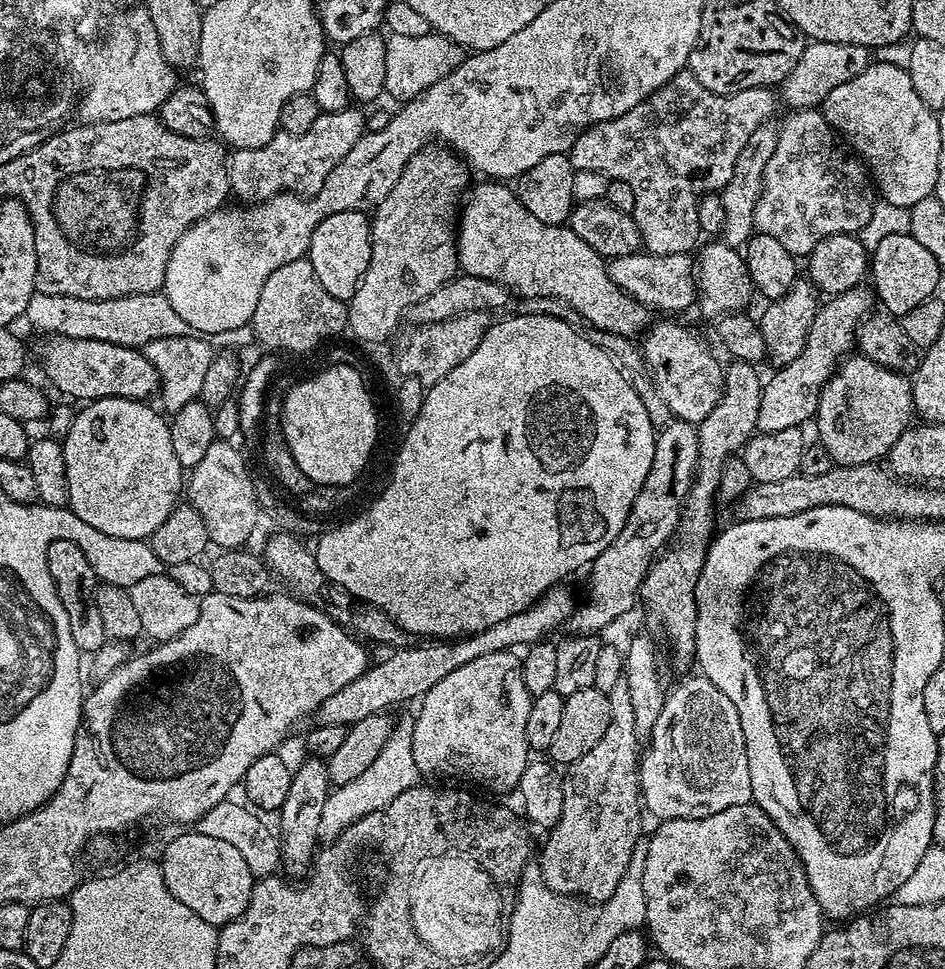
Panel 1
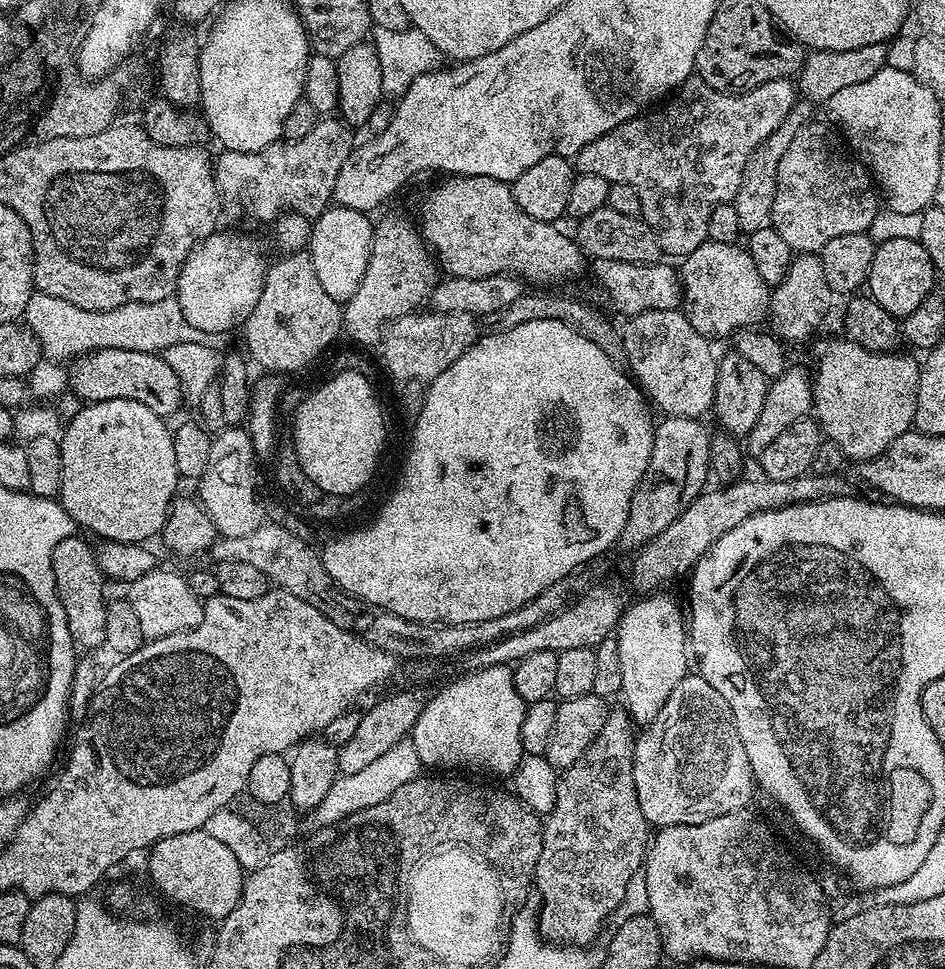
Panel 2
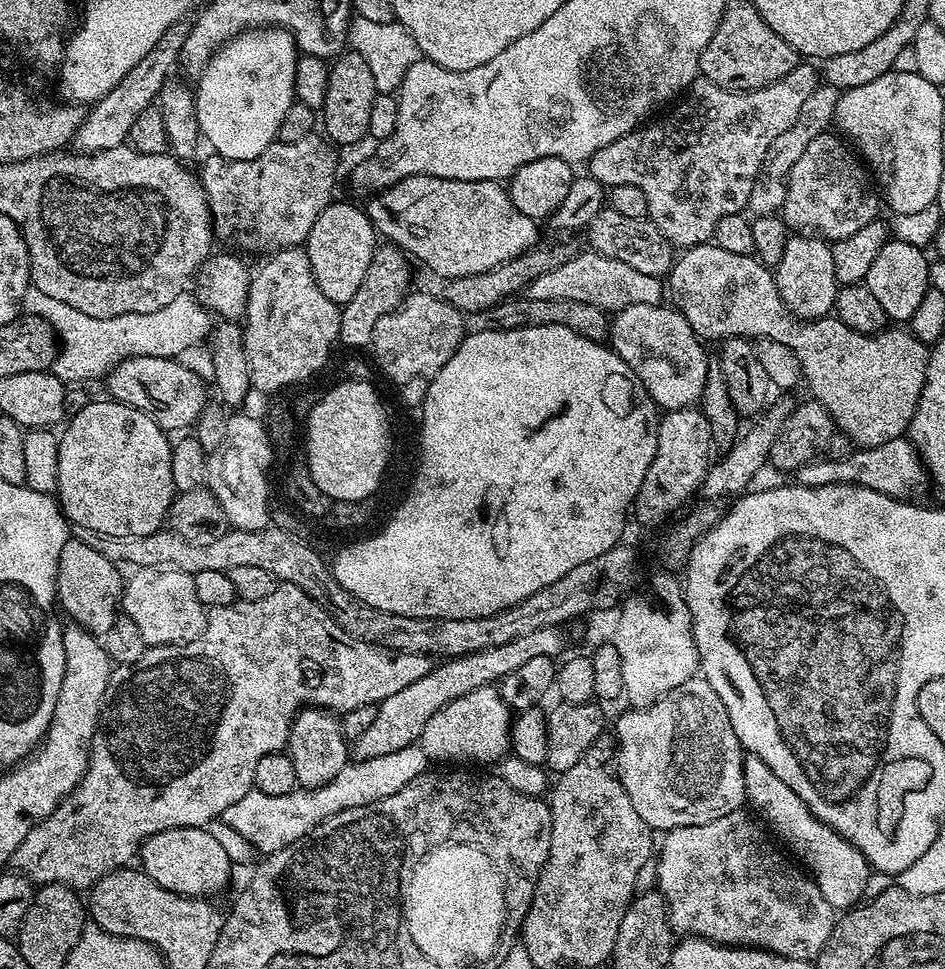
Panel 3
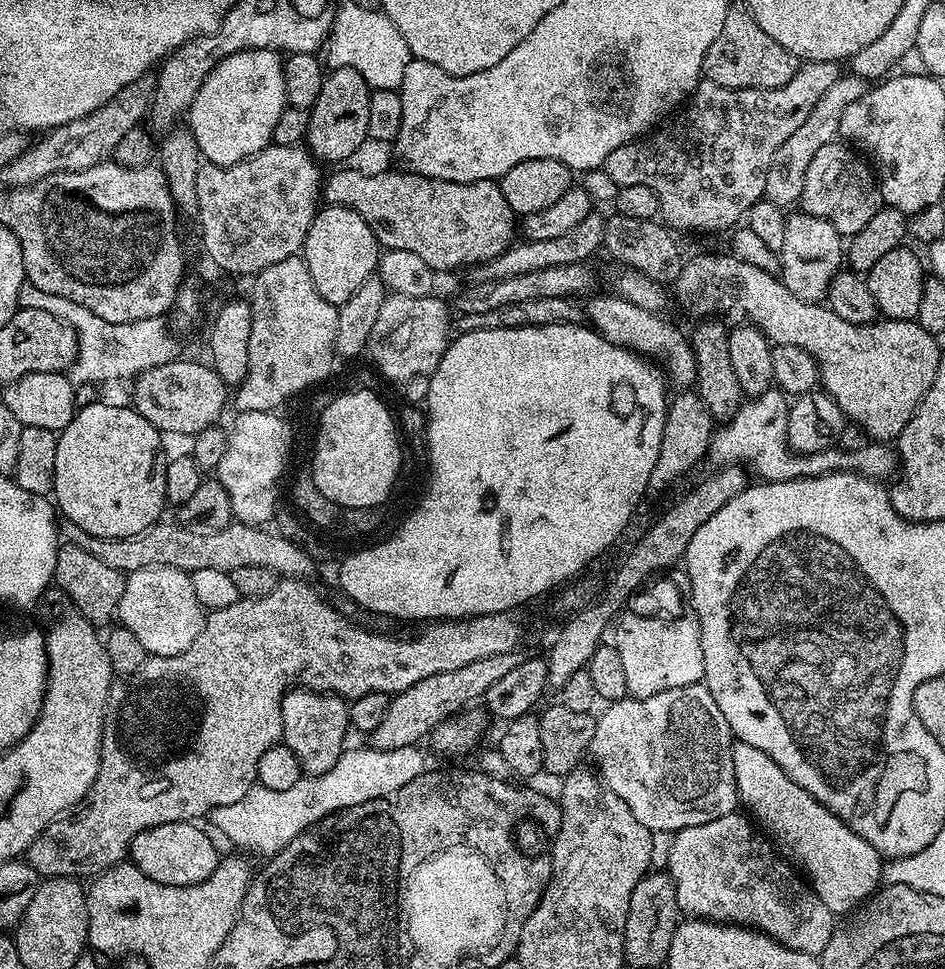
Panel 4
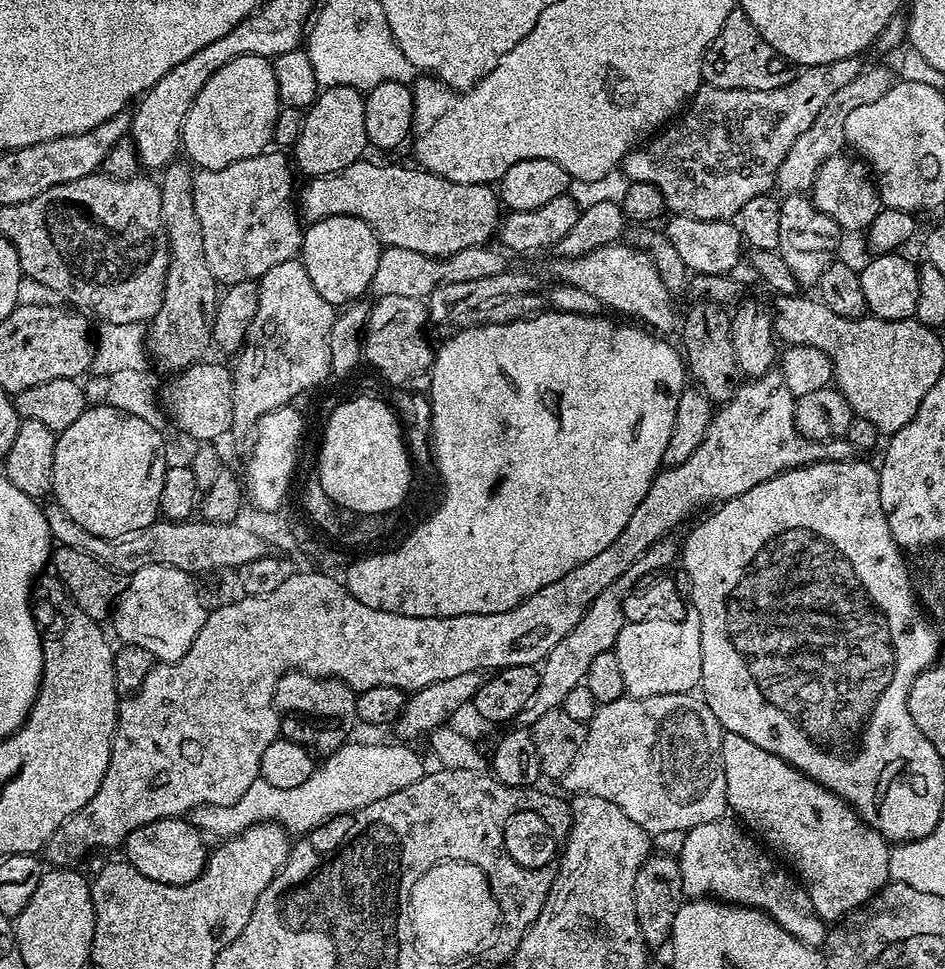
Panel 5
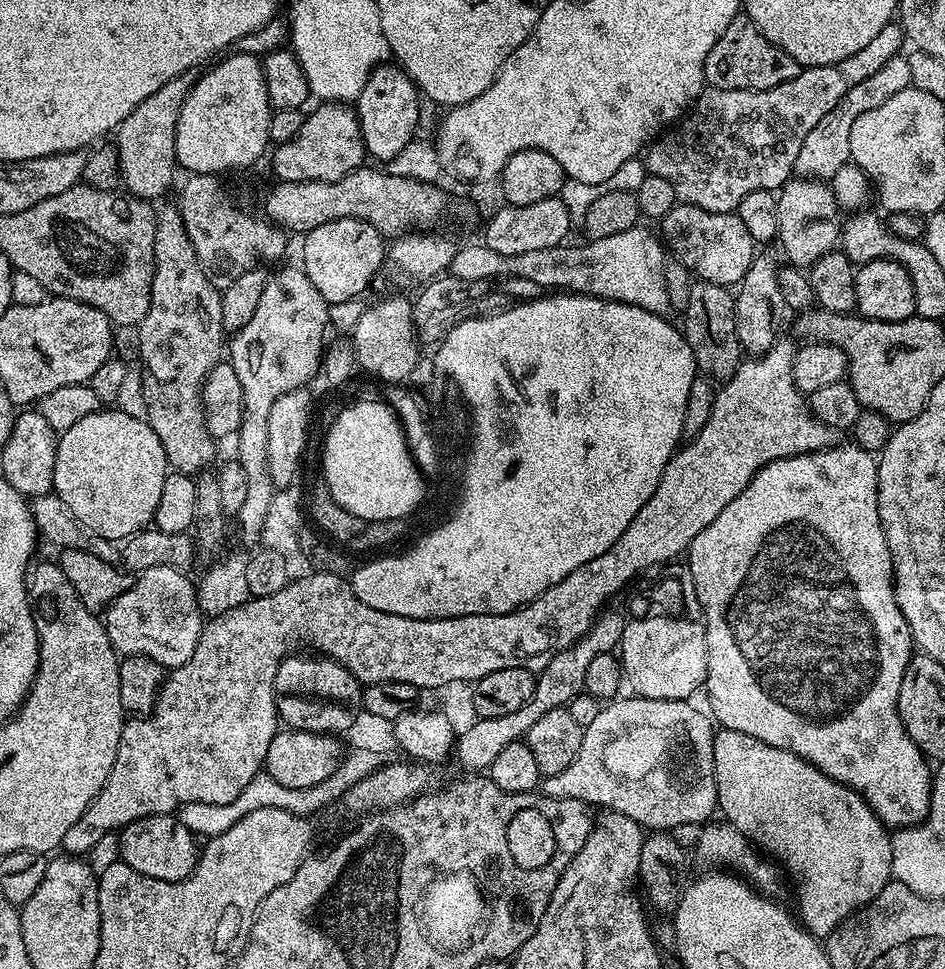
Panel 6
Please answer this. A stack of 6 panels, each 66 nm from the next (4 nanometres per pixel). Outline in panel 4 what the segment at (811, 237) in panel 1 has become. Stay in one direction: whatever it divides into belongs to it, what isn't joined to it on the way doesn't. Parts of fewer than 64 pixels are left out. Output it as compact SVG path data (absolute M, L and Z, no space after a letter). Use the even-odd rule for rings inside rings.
M840 142L822 146L822 150L814 154L810 166L806 166L798 204L806 214L830 222L830 226L834 226L834 230L844 238L856 236L882 207L880 186L873 169L851 147Z

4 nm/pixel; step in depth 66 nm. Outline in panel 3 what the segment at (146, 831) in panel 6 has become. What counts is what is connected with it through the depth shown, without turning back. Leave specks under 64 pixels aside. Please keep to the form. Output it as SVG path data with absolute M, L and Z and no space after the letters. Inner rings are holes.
M207 827L175 828L162 830L141 846L138 853L139 867L158 886L183 896L198 896L214 898L228 884L234 865L232 860L222 850L222 842L210 834Z

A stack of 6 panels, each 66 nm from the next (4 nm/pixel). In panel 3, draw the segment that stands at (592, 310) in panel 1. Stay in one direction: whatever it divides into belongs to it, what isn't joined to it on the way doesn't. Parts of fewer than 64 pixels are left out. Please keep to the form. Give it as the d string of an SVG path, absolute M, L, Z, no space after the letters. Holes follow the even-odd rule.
M407 176L398 181L394 186L377 191L376 196L369 204L366 204L366 211L372 227L376 229L381 237L384 236L391 245L397 246L409 257L421 260L430 271L436 276L444 276L445 281L454 278L462 278L466 274L482 274L486 270L494 270L494 266L502 266L506 262L510 262L514 258L518 258L522 253L528 252L530 249L537 247L536 240L537 221L526 218L526 214L522 214L522 210L518 210L518 206L514 206L514 202L508 197L508 189L501 181L498 180L443 180L437 176Z

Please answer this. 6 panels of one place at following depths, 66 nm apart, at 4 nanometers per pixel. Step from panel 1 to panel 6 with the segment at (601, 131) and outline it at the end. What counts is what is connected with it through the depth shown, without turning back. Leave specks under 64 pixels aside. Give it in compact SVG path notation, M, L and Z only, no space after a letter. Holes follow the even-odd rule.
M893 22L887 24L884 29L873 38L867 46L862 46L862 50L858 50L858 54L850 54L850 58L842 58L842 62L837 64L827 64L826 66L814 66L809 68L807 66L801 67L800 73L794 78L790 78L790 82L782 82L782 86L774 86L770 90L726 90L725 88L713 88L711 86L705 87L704 91L700 93L700 97L690 109L690 114L685 115L671 130L665 131L643 153L642 161L648 167L647 171L658 178L666 178L670 182L670 186L674 188L674 194L677 201L682 204L689 204L690 206L701 207L702 210L710 212L733 212L737 211L742 198L751 191L773 191L779 190L793 179L794 169L796 167L796 159L798 158L798 150L802 150L802 142L806 142L806 134L810 134L810 130L814 130L814 126L818 126L818 122L822 122L822 118L830 110L834 110L834 106L838 106L838 102L850 90L854 90L854 86L858 86L858 82L866 82L866 78L870 78L870 74L878 74L878 70L882 70L882 66L886 66L886 62L890 62L890 58L901 55L902 49L905 47L906 37L904 29L900 27L899 23Z

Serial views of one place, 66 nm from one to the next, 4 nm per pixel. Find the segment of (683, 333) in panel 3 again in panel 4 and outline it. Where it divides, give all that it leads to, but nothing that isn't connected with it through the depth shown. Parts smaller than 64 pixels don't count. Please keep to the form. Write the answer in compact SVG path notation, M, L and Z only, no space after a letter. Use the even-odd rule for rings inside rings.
M600 294L589 295L582 304L582 311L589 325L603 334L608 341L615 345L629 348L637 355L647 359L661 362L665 373L680 384L678 386L691 385L696 378L696 363L694 362L693 350L689 337L672 322L664 319L663 315L644 310L640 306L632 304L619 295Z

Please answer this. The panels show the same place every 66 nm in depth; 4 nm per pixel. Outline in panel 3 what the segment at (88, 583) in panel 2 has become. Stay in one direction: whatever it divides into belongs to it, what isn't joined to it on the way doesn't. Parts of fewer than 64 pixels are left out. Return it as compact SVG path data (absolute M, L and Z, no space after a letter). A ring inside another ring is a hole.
M70 538L64 543L62 554L58 554L56 599L75 627L85 628L91 636L103 638L114 626L122 608L126 583L119 571L116 561L106 558L106 554L98 554L98 550L86 546L86 542Z

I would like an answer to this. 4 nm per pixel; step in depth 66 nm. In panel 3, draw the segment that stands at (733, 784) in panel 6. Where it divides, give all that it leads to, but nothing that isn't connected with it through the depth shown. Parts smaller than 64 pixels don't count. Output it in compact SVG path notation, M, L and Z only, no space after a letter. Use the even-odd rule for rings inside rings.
M751 754L744 758L744 799L747 807L767 825L771 835L807 869L818 890L822 890L822 898L826 898L832 908L848 910L861 903L860 895L868 892L870 879L867 858L850 841L814 818L806 802L802 802L802 798L798 798L798 794L794 794L794 790L790 790L762 758Z

